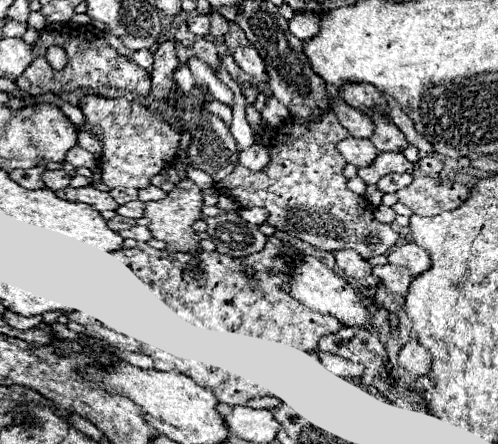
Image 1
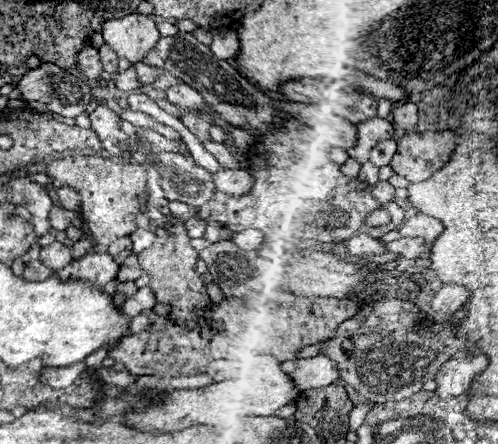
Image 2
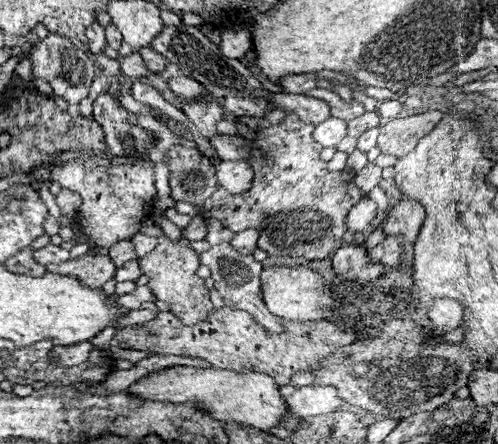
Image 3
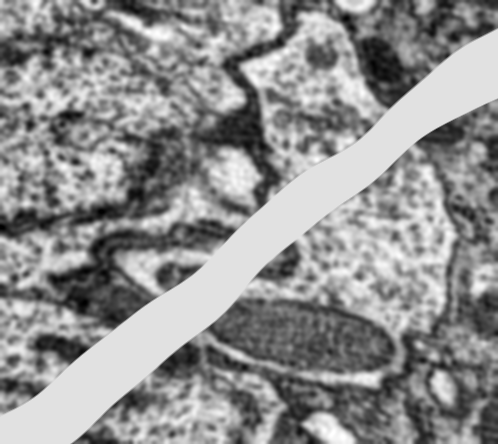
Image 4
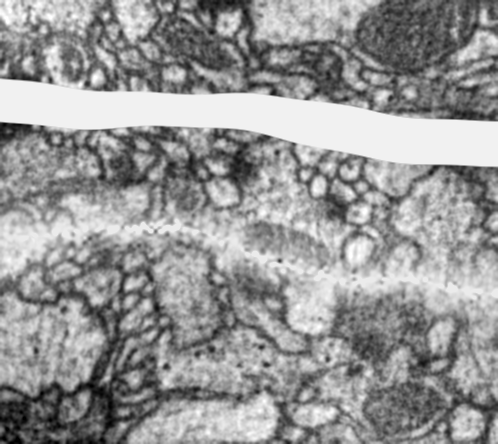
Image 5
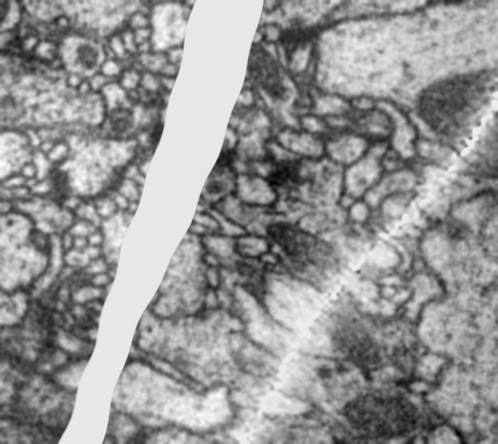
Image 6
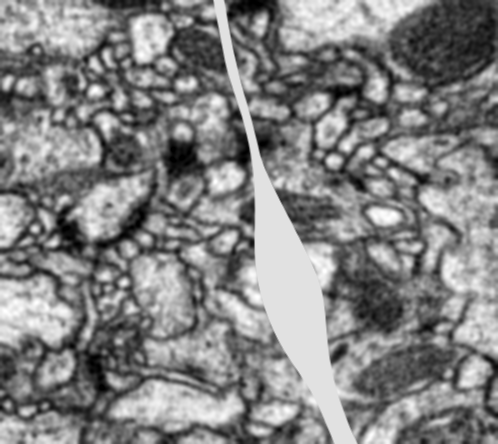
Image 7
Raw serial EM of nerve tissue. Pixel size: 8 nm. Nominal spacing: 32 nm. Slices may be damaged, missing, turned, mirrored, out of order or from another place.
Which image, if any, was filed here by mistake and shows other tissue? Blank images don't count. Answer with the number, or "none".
4

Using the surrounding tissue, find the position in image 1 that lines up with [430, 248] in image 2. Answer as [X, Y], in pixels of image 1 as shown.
[408, 287]

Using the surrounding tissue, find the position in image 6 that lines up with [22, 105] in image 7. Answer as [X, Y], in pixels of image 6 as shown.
[42, 65]

